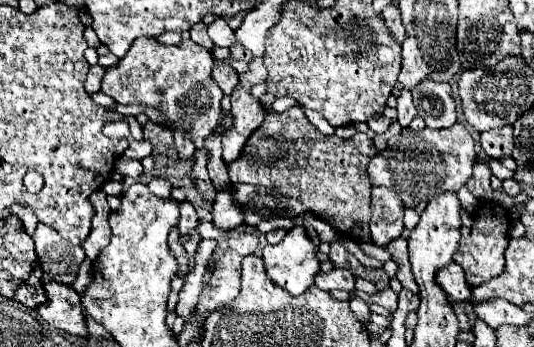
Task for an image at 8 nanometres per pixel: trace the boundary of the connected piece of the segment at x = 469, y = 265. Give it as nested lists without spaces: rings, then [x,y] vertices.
[[[479,202],[477,204],[474,222],[471,226],[471,236],[469,238],[461,238],[459,250],[453,256],[453,260],[463,266],[471,286],[479,286],[479,284],[487,282],[489,278],[495,278],[497,274],[503,272],[503,268],[505,268],[503,252],[505,252],[505,248],[509,244],[507,228],[509,228],[508,210],[499,204],[495,204],[495,202]]]

